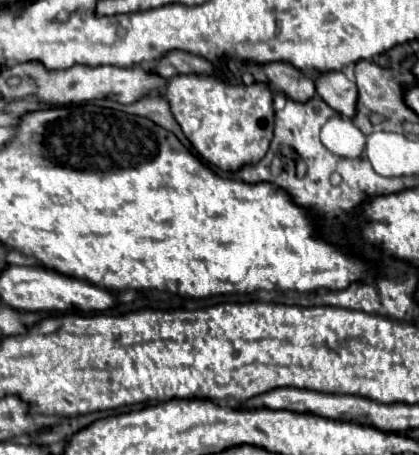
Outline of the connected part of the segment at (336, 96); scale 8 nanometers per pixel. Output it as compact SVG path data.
M321 72L315 76L317 94L339 114L353 118L357 86L343 72Z

